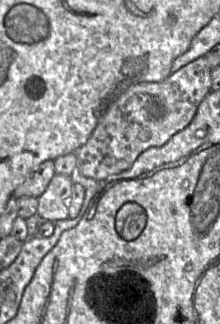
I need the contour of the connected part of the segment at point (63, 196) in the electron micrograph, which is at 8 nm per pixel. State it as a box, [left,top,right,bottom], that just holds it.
[36,173,75,222]

